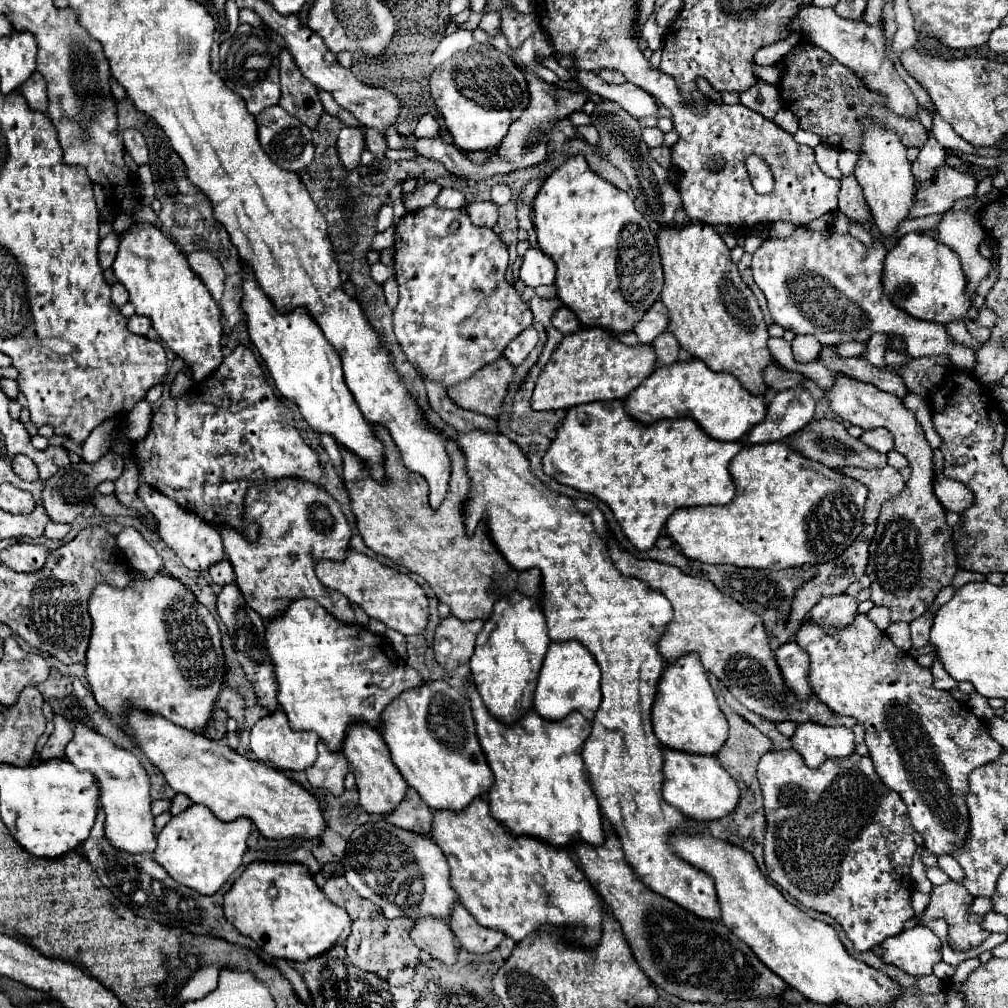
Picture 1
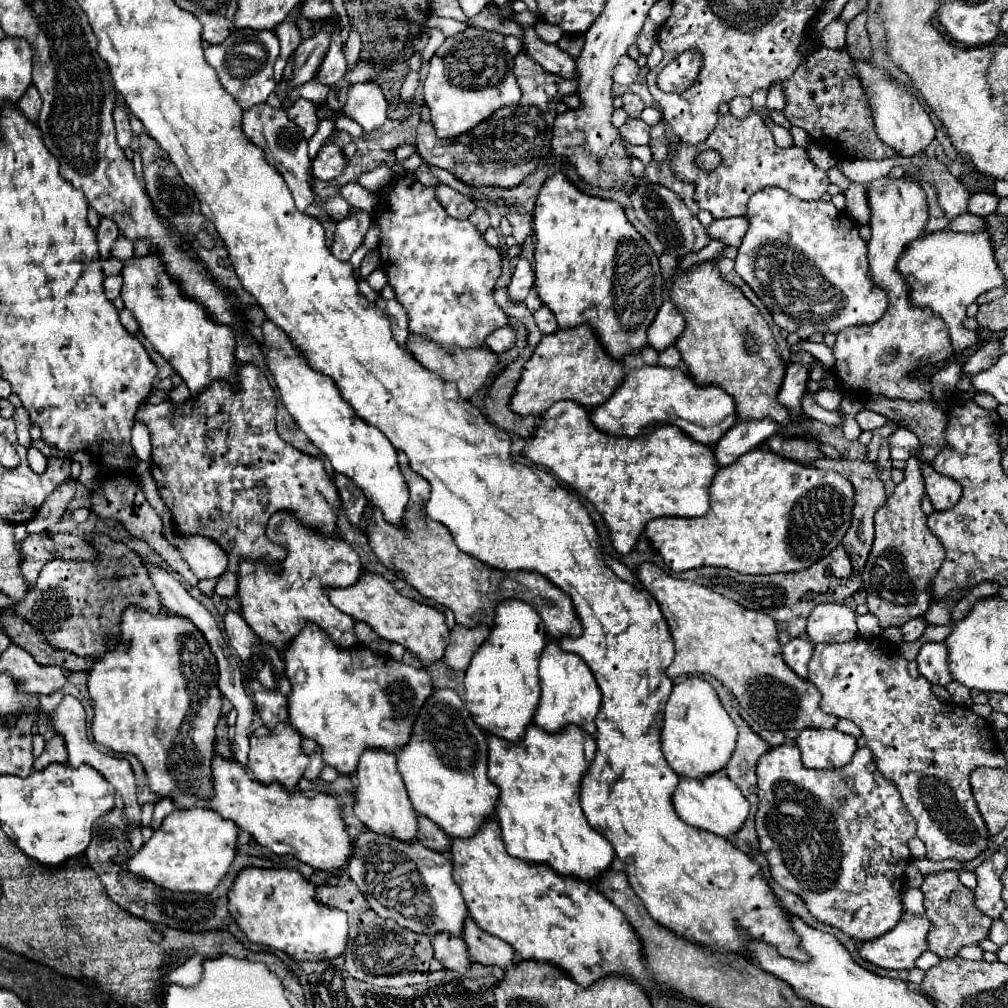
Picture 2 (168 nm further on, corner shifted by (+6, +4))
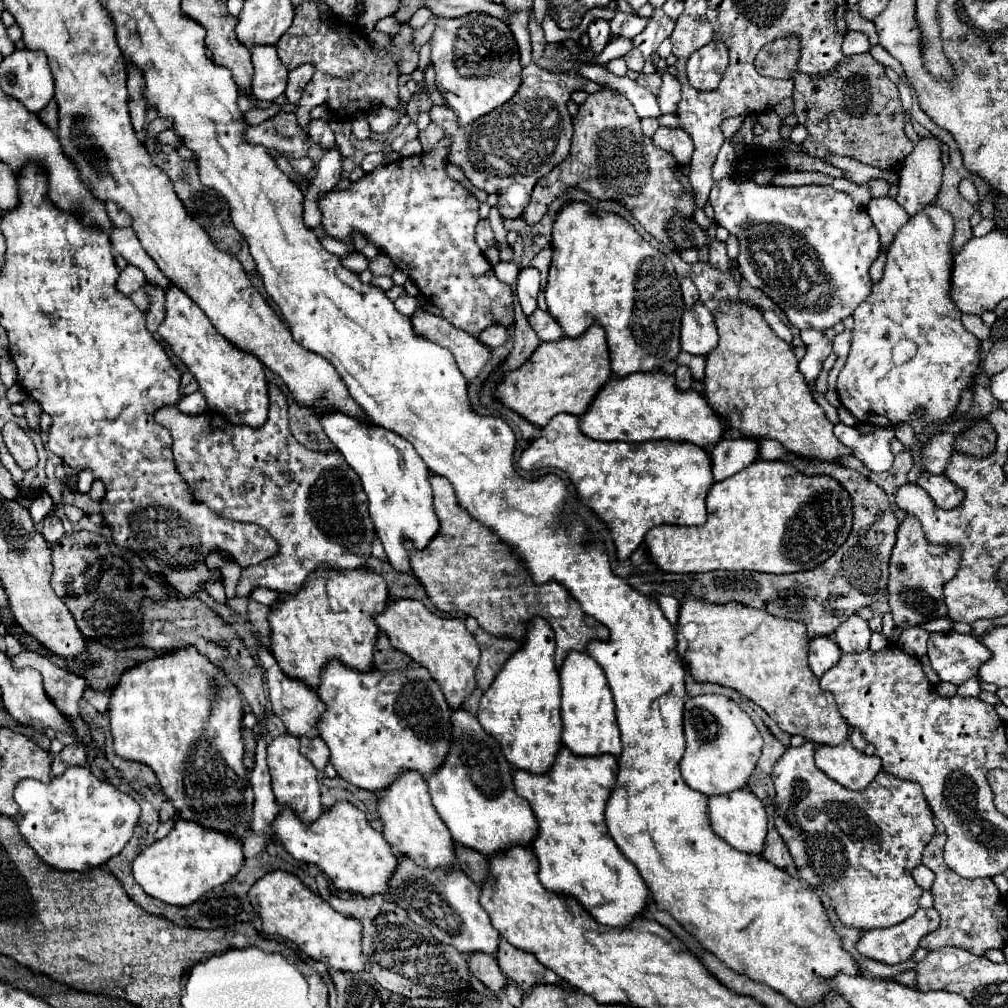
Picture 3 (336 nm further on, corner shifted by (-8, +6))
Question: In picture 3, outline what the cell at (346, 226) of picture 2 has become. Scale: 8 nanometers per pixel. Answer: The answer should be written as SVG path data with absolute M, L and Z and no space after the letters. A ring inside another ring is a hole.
M326 236L322 240L322 246L332 252L332 254L338 254L338 256L350 256L350 244L344 242L344 240L338 240L338 238L332 238L332 236Z

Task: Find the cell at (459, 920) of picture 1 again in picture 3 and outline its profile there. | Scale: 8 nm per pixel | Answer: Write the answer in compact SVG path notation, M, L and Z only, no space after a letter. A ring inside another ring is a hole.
M502 938L502 944L498 946L496 956L498 956L498 966L502 968L502 972L508 978L512 978L524 992L528 992L538 982L548 982L548 984L560 982L560 978L552 970L546 970L546 966L538 964L534 954L514 948L504 938Z

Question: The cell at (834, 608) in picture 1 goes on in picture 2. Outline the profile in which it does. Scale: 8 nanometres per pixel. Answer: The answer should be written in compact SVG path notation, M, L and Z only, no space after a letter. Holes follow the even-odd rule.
M818 604L808 616L808 636L814 644L848 642L858 636L856 612L846 604Z

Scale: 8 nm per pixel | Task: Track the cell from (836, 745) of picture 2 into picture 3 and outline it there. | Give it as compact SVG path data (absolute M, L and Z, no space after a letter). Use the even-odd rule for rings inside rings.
M850 740L838 746L818 746L816 748L816 766L830 776L832 780L840 782L850 790L866 788L874 776L878 774L882 762L878 756L868 756L852 746Z

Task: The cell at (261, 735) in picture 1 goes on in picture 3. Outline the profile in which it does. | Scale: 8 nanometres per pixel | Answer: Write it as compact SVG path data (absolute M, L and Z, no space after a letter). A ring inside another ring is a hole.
M280 734L268 744L268 766L272 774L272 790L276 800L282 806L292 808L302 822L310 824L314 822L320 812L322 812L322 802L320 802L320 788L318 788L318 770L300 754L300 744L296 736L290 734Z

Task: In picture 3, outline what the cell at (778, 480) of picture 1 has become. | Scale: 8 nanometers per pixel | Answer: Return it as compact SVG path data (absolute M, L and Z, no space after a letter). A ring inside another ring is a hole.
M754 460L746 470L716 482L706 498L708 522L704 526L656 526L646 534L652 560L664 572L698 574L710 570L756 570L770 574L802 572L824 564L850 536L854 512L842 484L826 474L806 476L790 462Z

